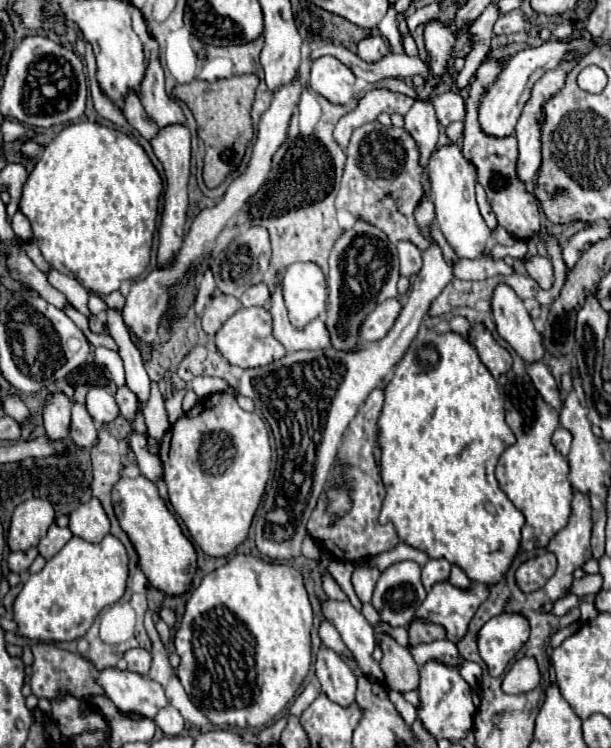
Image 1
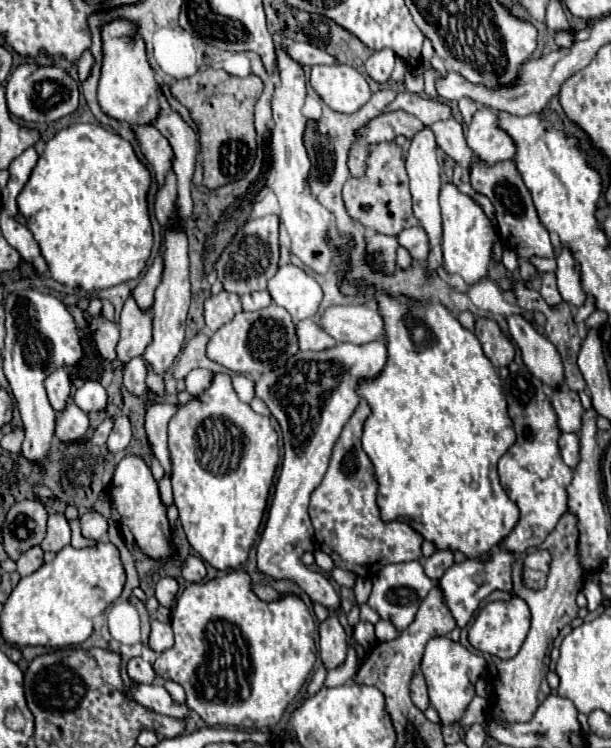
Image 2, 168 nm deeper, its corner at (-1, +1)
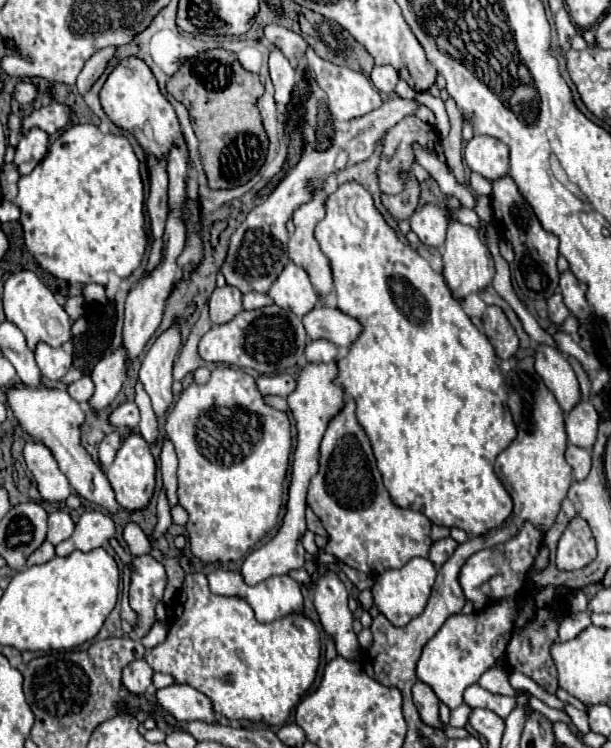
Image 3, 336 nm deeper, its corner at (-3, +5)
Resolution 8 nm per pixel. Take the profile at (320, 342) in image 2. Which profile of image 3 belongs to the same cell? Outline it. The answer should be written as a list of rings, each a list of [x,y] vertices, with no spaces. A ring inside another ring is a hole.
[[[316,340],[310,342],[306,348],[306,360],[320,364],[320,362],[332,362],[338,356],[338,348],[334,344],[328,344],[328,340]]]

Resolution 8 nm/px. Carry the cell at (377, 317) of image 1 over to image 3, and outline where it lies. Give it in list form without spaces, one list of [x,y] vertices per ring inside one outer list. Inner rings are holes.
[[[316,306],[302,318],[302,324],[308,340],[330,340],[338,350],[346,350],[360,334],[360,324],[338,308]]]

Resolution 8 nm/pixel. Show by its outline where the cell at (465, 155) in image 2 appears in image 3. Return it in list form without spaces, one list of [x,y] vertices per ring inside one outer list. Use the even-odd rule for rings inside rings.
[[[472,174],[472,176],[470,176],[470,184],[472,184],[472,190],[474,190],[476,194],[480,194],[480,196],[490,196],[490,194],[492,194],[492,184],[490,184],[488,180],[484,180],[482,176]]]

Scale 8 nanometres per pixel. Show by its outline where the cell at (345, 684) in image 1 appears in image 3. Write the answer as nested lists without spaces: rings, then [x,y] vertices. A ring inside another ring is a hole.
[[[326,572],[320,576],[314,588],[314,606],[320,614],[324,630],[334,636],[336,650],[344,658],[356,658],[360,644],[352,630],[352,612],[348,610],[348,592],[344,582],[334,574]]]

